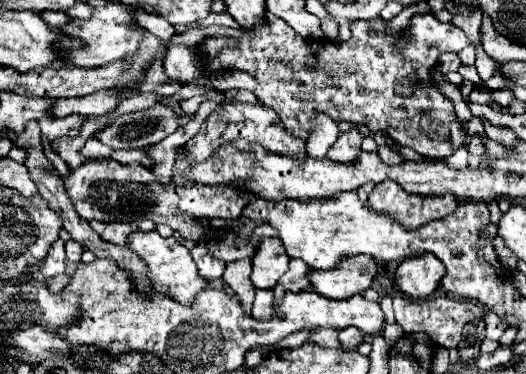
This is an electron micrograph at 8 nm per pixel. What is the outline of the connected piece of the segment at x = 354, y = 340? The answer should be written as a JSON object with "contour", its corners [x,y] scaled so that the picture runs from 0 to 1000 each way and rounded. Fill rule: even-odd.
{"contour":[[[677,877],[646,882],[646,920],[654,936],[673,936],[688,914],[692,914],[692,893],[684,893],[684,882],[677,882]]]}

